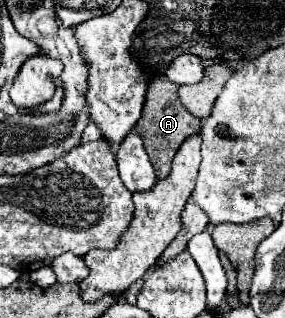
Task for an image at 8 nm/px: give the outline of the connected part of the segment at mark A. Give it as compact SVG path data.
M157 76L147 86L143 116L137 122L137 130L141 132L141 136L145 140L145 150L153 162L153 168L155 168L155 174L159 180L169 176L173 156L179 150L181 142L185 142L185 138L191 138L193 134L199 134L199 130L201 130L201 120L195 118L193 114L189 114L189 110L181 104L181 100L177 96L177 90L179 90L179 86L175 82L171 82L165 76Z

